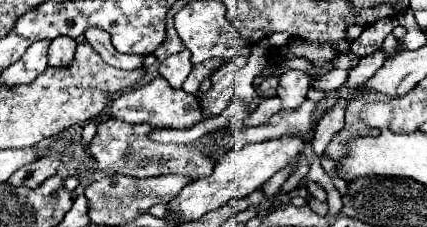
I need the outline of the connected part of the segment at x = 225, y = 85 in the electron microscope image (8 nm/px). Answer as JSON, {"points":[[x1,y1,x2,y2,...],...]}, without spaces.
{"points":[[225,62,211,76,211,82,213,82,211,90,207,94,199,94,205,114,217,116,229,106,229,102,235,96,235,72,237,72,237,66,233,62]]}

